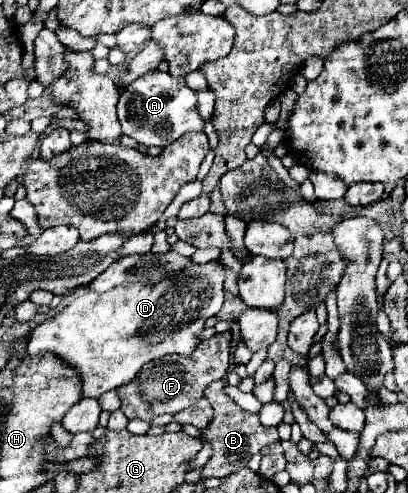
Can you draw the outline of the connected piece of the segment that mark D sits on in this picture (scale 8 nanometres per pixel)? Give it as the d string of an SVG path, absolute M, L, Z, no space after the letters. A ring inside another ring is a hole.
M211 260L205 264L191 262L187 270L161 278L155 284L133 282L127 286L115 286L103 294L85 292L83 296L75 298L63 312L41 322L33 330L27 352L31 356L45 354L47 350L55 352L59 358L63 358L67 364L75 366L81 372L83 394L89 398L99 398L101 394L131 382L131 378L135 378L135 374L155 358L161 358L165 354L189 356L199 344L199 334L205 330L205 320L215 316L223 306L225 300L223 282L225 282L223 264L219 260Z

